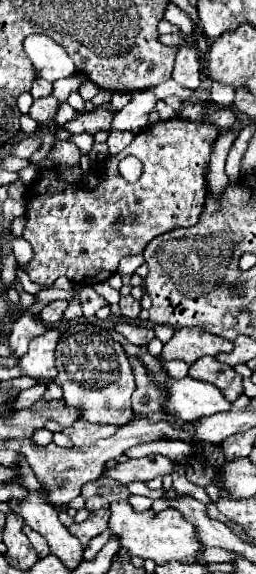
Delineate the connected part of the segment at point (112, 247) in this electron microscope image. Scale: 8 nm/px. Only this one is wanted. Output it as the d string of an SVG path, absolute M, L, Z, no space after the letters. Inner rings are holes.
M173 117L169 121L147 125L135 135L129 147L125 147L115 157L107 157L107 163L103 163L103 169L99 171L99 177L103 175L103 179L95 191L87 189L81 183L63 183L59 179L61 175L59 167L43 171L41 179L35 181L29 189L31 193L27 199L27 227L23 231L23 239L31 243L33 259L23 267L23 271L31 277L33 283L39 283L43 287L53 285L57 277L67 277L77 285L101 283L107 281L117 271L117 265L125 255L143 253L145 245L157 235L163 235L179 227L195 225L203 213L207 199L205 169L209 165L209 157L217 135L219 129L209 121L191 123L187 119ZM127 155L135 155L143 163L143 175L135 183L127 183L123 177L119 177L119 161L125 159ZM117 217L123 219L121 231L113 231L113 221Z

